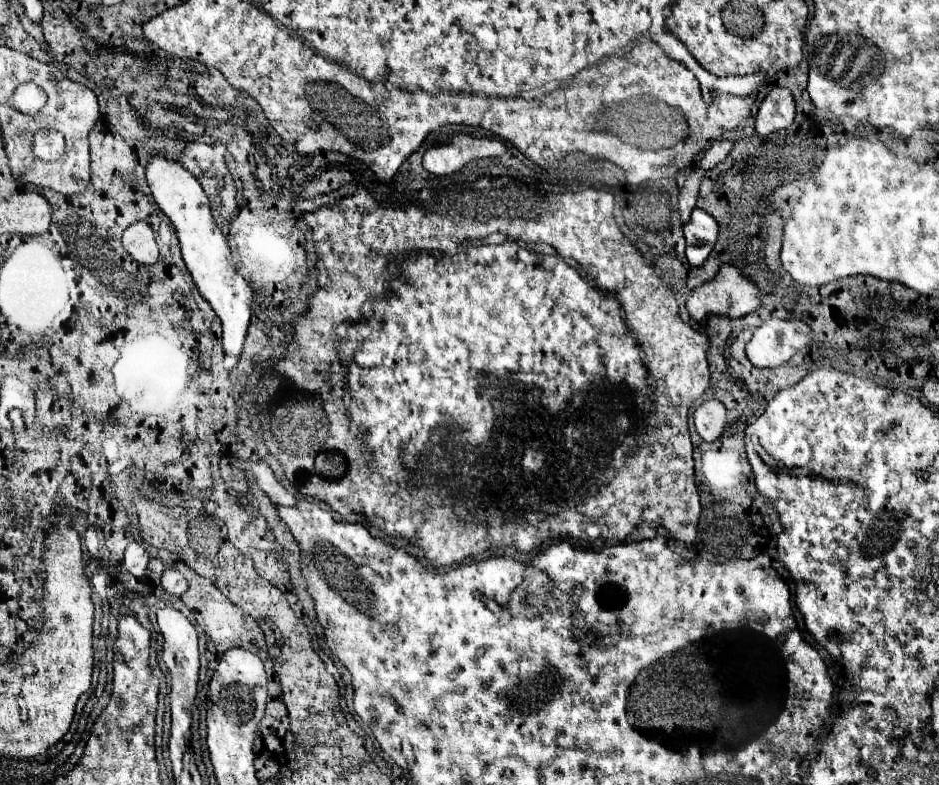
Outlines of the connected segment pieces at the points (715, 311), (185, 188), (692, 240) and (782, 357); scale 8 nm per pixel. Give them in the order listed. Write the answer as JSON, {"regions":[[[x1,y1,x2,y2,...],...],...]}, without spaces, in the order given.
{"regions":[[[723,266,719,270,719,274,715,276,715,280,705,282,703,286,695,288,689,298,687,298,687,312,695,322,703,322,707,316,725,316,725,318,743,318,751,312,755,312,759,308,759,290,757,286,747,280,737,268,731,266]],[[155,154,147,166,147,182,149,182,151,194,157,202,157,206,163,210,163,214,175,226,185,266,187,266,189,274,193,276,193,282,195,282,199,294,211,304,213,312,219,316,219,320,223,324,225,354,235,356,239,360,241,352,243,352,247,328,249,328,249,322,253,316,253,290,251,290,249,282,235,270,229,244,211,216,209,200,205,196,201,184,181,164,169,162,159,154]],[[695,208,691,222,683,226,687,240,687,262,691,268,699,268,709,258,717,240,717,222,707,212]],[[765,320,747,344,747,358,757,368,785,364,797,350,811,344,811,330,803,320]]]}

